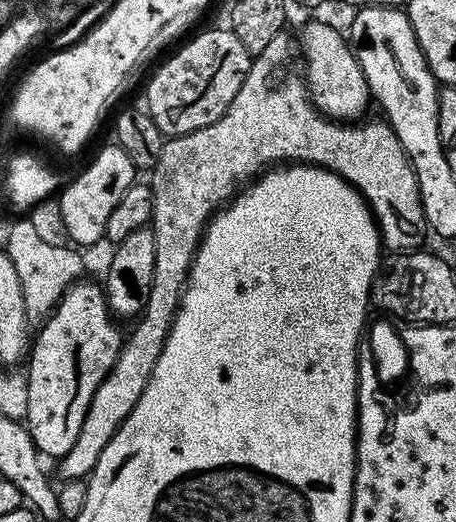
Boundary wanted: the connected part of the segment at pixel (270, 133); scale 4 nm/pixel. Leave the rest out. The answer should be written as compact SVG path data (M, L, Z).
M280 35L273 39L273 43L269 43L269 47L265 47L265 51L254 54L251 69L245 75L245 83L241 83L241 91L233 95L233 103L229 103L225 115L221 115L217 123L164 140L159 161L149 178L153 191L153 215L149 226L153 231L154 244L153 287L149 287L149 299L134 322L135 330L126 334L113 367L105 375L97 391L93 391L93 399L89 403L89 411L85 411L85 423L81 423L77 440L73 442L73 447L69 447L69 451L65 451L63 457L58 458L57 465L63 481L71 481L75 477L90 478L97 467L97 459L101 459L101 451L109 447L109 439L113 439L133 407L137 407L137 399L141 399L153 375L153 367L157 367L157 359L165 347L165 339L171 330L175 312L179 309L179 299L183 296L183 287L187 283L187 272L191 269L191 261L199 249L199 240L203 238L207 222L244 186L260 176L265 167L298 163L320 165L322 169L333 171L349 182L371 206L371 215L375 218L375 226L379 228L380 242L386 248L388 245L388 250L410 253L424 248L423 240L429 237L425 219L428 206L423 202L423 193L419 190L421 178L415 174L411 161L405 155L401 139L397 139L386 120L378 120L340 123L323 116L311 103L296 46L295 49L291 46L287 35Z

